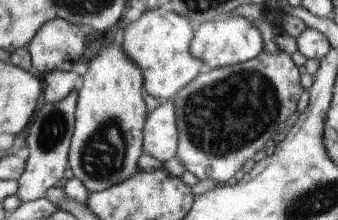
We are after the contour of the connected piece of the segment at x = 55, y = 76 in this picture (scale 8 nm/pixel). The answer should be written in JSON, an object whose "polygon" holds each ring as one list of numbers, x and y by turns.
{"polygon":[[53,69,39,76,41,81,42,101,59,102,79,85,80,73,75,70,66,71]]}

